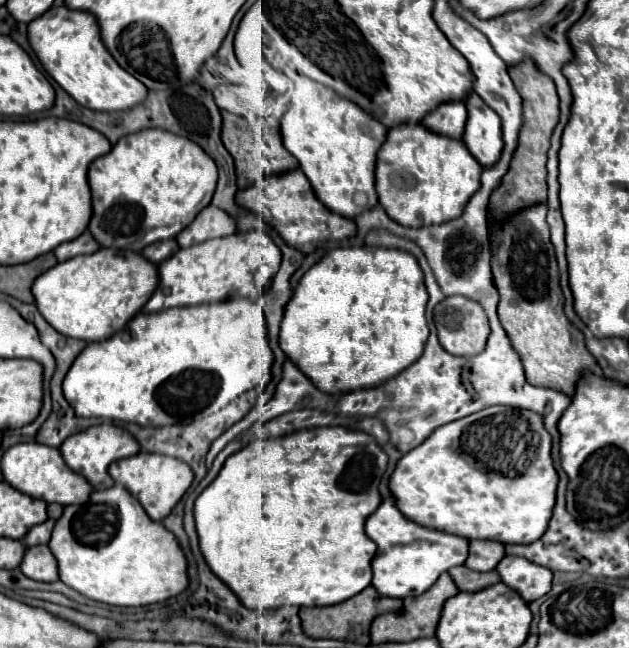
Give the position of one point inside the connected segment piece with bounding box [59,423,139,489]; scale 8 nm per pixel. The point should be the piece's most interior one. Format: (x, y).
(89, 453)

